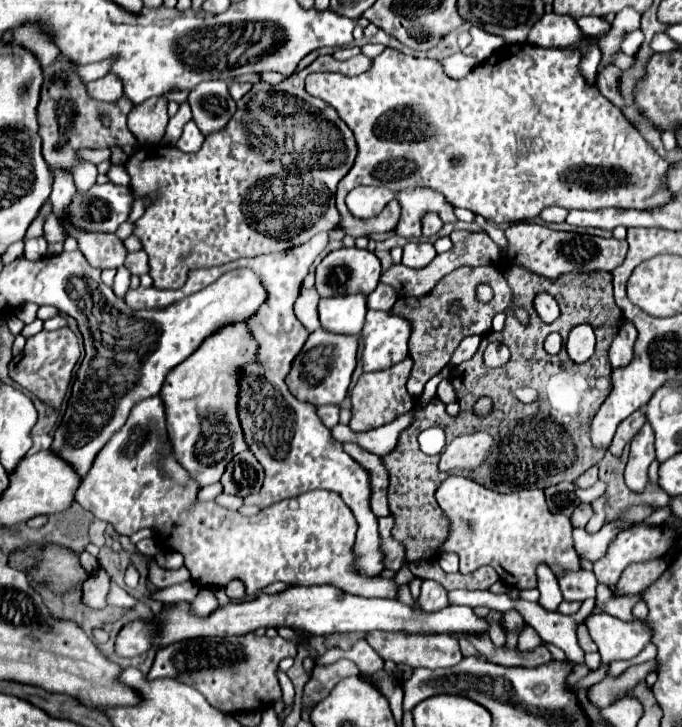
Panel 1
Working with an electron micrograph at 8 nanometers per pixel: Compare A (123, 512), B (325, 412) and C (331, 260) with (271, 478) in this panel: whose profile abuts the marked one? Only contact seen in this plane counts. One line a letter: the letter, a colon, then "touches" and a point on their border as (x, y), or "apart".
A: touches (351, 513)
B: touches (321, 420)
C: touches (323, 257)

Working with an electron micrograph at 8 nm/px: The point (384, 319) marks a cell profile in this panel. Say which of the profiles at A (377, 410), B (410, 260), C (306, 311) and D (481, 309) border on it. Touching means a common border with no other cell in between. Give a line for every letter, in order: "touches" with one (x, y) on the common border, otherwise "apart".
A: touches (388, 367)
B: apart
C: apart
D: touches (409, 329)

